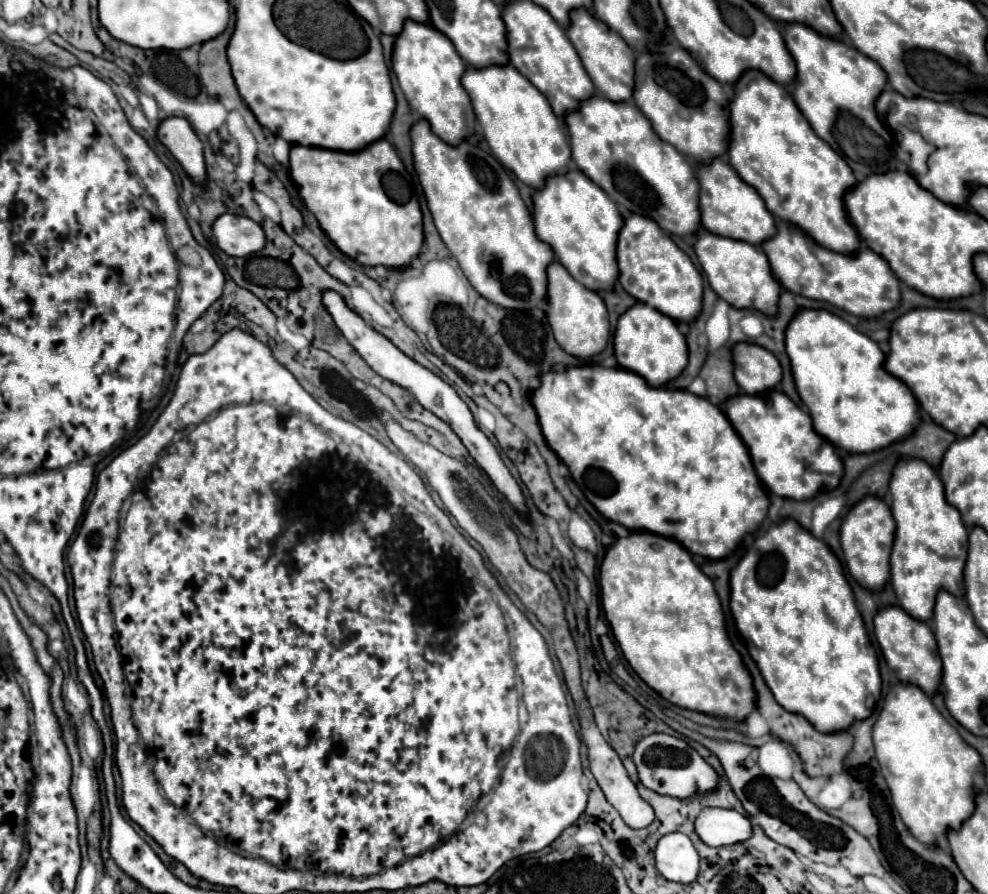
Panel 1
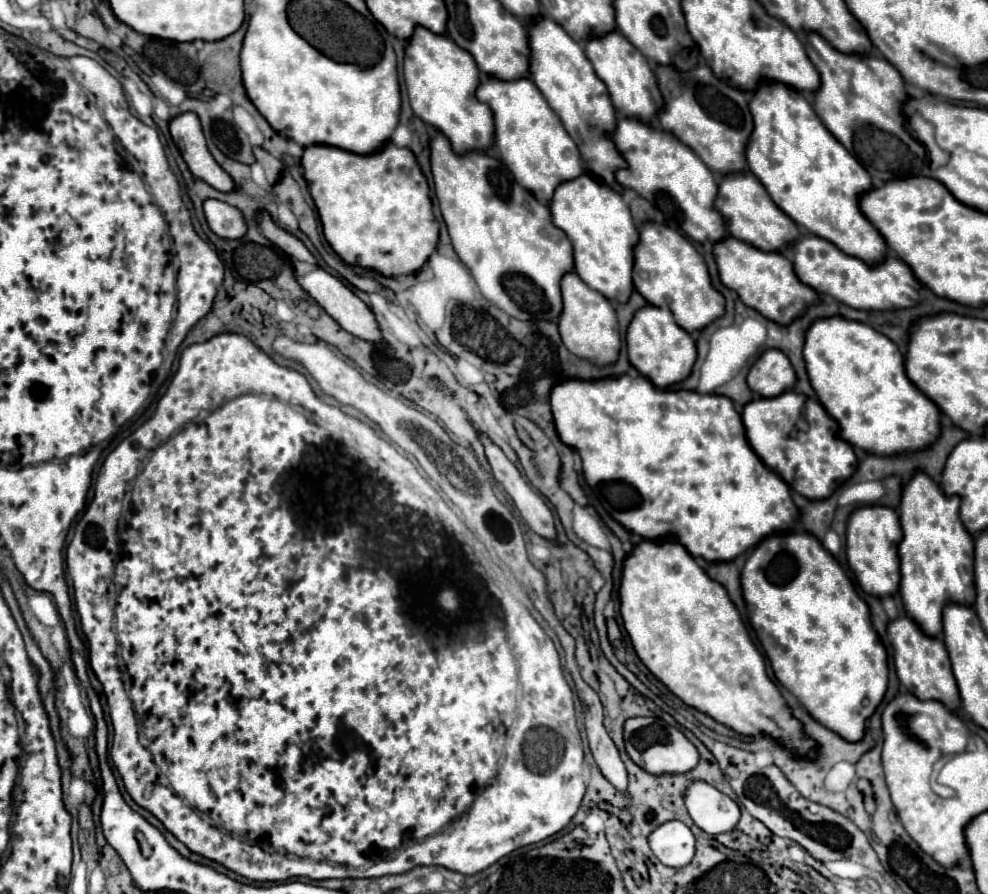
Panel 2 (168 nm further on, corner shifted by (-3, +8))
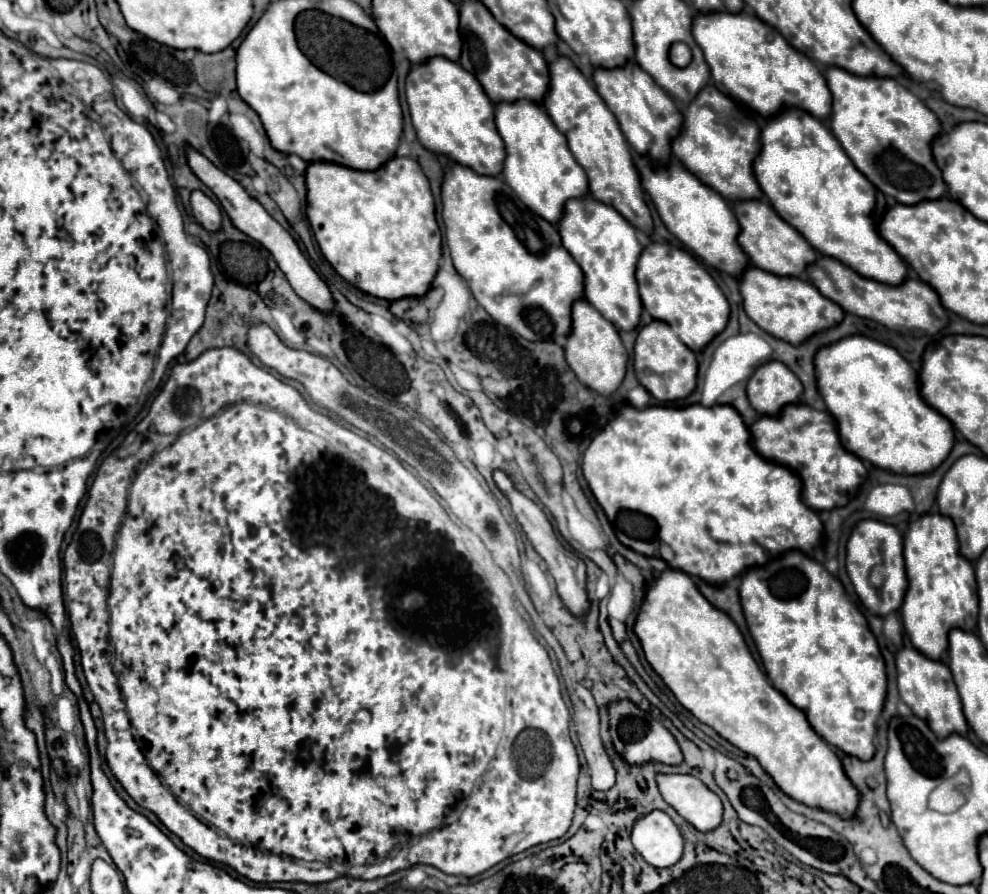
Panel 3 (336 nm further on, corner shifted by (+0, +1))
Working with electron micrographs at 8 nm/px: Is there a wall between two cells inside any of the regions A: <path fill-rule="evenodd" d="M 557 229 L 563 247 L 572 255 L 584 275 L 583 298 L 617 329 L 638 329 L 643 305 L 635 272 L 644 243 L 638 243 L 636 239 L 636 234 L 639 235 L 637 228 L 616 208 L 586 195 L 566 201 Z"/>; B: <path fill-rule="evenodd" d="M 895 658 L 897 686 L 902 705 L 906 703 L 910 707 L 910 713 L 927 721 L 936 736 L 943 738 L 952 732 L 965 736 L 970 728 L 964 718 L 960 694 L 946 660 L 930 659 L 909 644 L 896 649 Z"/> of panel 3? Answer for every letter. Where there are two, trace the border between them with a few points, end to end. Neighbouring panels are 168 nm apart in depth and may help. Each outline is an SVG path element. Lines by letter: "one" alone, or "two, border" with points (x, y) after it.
A: one
B: one

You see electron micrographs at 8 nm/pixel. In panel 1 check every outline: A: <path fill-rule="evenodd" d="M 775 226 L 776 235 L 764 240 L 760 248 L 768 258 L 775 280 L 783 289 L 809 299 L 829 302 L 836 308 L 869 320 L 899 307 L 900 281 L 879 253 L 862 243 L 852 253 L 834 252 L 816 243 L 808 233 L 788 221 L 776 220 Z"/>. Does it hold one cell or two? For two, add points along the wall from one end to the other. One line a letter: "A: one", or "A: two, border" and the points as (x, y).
A: one

